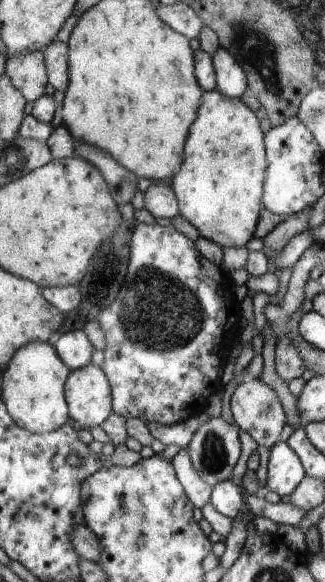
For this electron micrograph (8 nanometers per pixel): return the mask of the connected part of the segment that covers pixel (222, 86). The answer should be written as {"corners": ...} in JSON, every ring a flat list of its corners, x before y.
{"corners":[[219,46,212,54,216,72,216,88,225,96,240,98,247,90,247,73,228,49]]}

